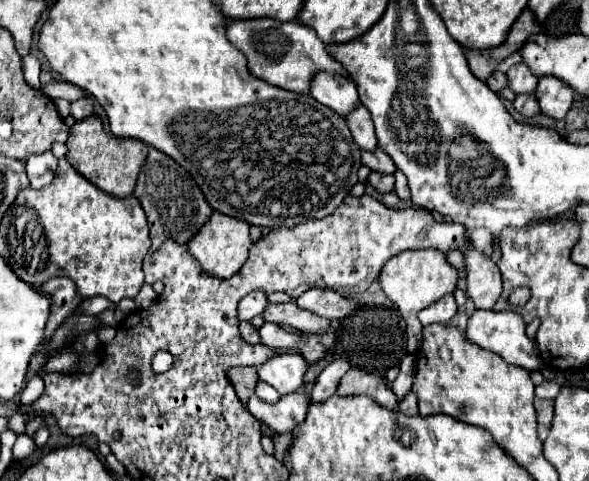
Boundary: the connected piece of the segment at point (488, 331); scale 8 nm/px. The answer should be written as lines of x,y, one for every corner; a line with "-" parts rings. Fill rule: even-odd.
475,309
473,315
469,317
469,323
467,323
467,337
473,343
477,343
479,347
501,355
507,363
519,365
519,367
529,369
529,371
539,369
539,353
537,353
537,347
525,335
525,321
523,321
523,317
517,315
517,313
513,313
513,311
495,313
495,311
487,311
487,309

